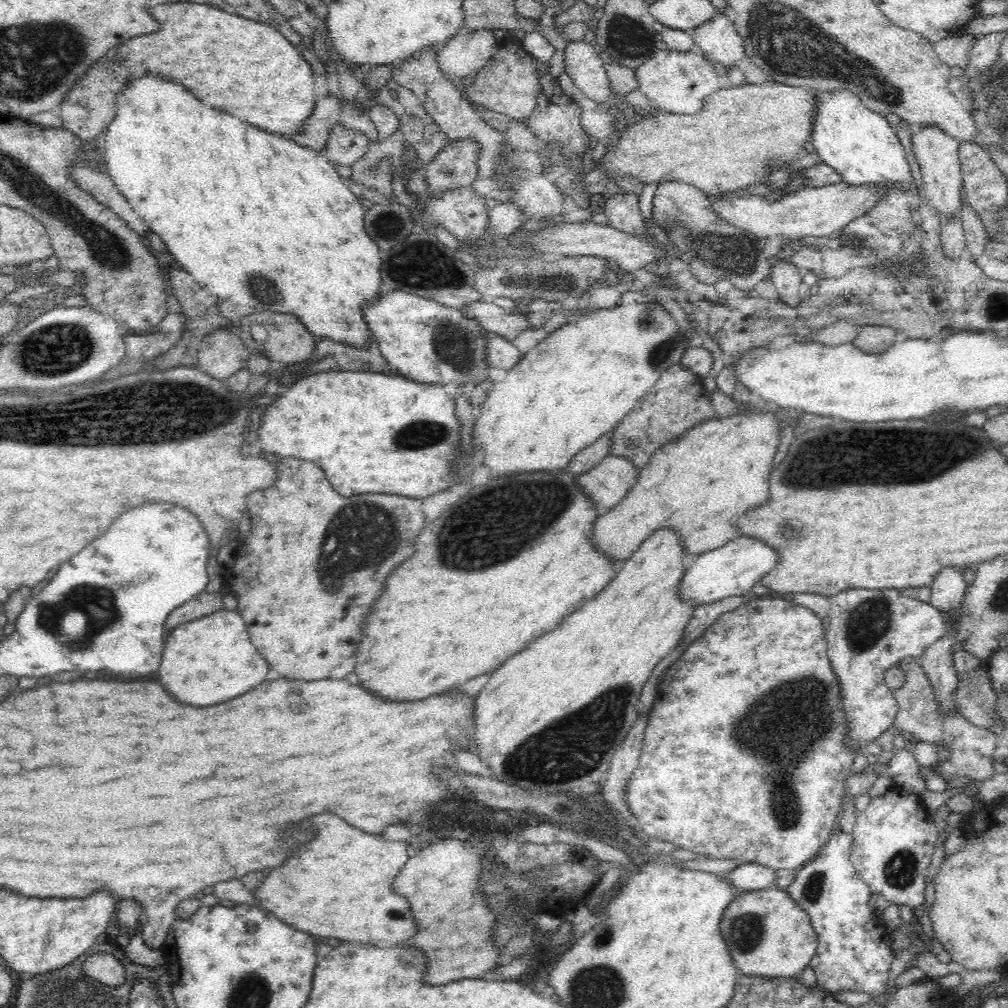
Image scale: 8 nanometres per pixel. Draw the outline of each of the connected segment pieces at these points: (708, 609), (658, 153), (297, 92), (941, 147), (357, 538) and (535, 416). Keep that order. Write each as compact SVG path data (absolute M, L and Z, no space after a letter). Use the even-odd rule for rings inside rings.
M738 595L724 598L710 604L700 605L694 610L692 618L684 630L684 636L680 640L680 644L693 642L697 638L699 631L703 631L709 626L712 626L722 614L736 610L738 606L742 606L744 602L750 600L751 595Z
M767 80L761 84L724 86L704 100L704 106L696 114L670 114L659 111L656 116L640 122L620 120L617 126L617 143L608 146L608 152L595 162L606 171L608 182L628 174L646 183L662 181L683 182L707 195L723 195L758 185L768 180L768 164L792 164L805 154L804 144L812 138L812 126L816 118L818 99L807 87L785 85Z
M178 1L174 2L174 4L158 4L158 6L154 6L152 10L152 16L162 24L162 28L158 30L158 32L154 32L154 34L148 34L148 36L140 36L140 38L132 38L130 42L126 42L120 50L118 50L118 60L114 60L114 62L100 62L98 66L94 66L90 72L88 72L88 76L86 78L82 78L82 82L66 96L66 100L57 107L56 110L60 112L61 119L63 121L62 128L66 128L74 134L74 136L80 138L80 140L97 140L99 144L101 143L102 136L104 136L104 132L106 130L106 126L108 126L108 122L112 122L112 114L116 114L116 96L118 96L118 92L120 90L124 90L124 86L128 84L128 80L132 78L132 76L144 76L144 74L148 74L148 72L152 72L152 70L156 70L158 74L162 74L164 78L168 78L168 80L172 80L172 82L184 82L184 86L188 86L190 90L192 90L192 94L196 94L196 98L200 98L202 102L206 102L208 106L218 106L218 108L222 108L222 110L226 110L228 114L232 114L232 116L238 116L242 122L248 122L248 124L252 124L252 126L256 126L262 130L266 130L270 133L276 133L279 135L290 135L290 134L298 134L298 130L302 128L302 124L304 124L304 120L312 114L312 110L314 110L314 104L316 104L317 98L314 97L314 77L312 77L312 67L310 63L308 63L304 58L302 52L296 49L296 46L293 45L278 29L274 28L274 26L269 24L264 24L243 16L238 15L236 12L231 12L229 9L220 9L218 6L213 4L198 4L198 3L190 3Z
M926 125L922 126L919 132L913 134L911 141L921 168L921 186L926 195L926 203L940 213L942 222L946 222L952 217L959 217L964 197L962 195L963 178L958 139L953 139L934 125Z
M284 457L281 459L281 465L278 466L278 478L274 480L274 484L270 484L264 490L256 490L248 496L248 512L250 512L250 520L252 520L252 534L242 544L242 550L236 552L236 560L234 560L234 566L230 568L230 574L228 576L224 574L224 586L238 601L237 611L244 616L244 620L248 624L250 641L268 661L268 680L279 678L320 680L320 678L328 678L332 668L340 666L349 656L354 657L356 655L356 650L364 638L364 620L370 616L374 602L382 596L388 576L406 558L410 558L414 554L414 550L416 550L414 544L416 544L427 520L422 513L422 498L408 498L384 493L366 493L345 497L334 490L324 470L320 466L316 466L314 462Z
M651 290L626 292L622 294L619 303L612 308L599 308L598 310L572 317L571 320L562 325L558 330L548 334L541 339L536 346L527 352L522 352L522 358L507 370L505 378L500 382L494 382L492 392L488 394L487 400L481 405L481 414L476 430L474 430L474 440L478 442L476 448L484 446L486 456L483 457L483 464L488 466L492 476L504 476L504 474L516 474L516 472L532 472L532 470L554 470L554 468L564 468L568 466L575 454L583 448L590 446L603 434L614 429L619 422L636 406L643 396L650 390L660 374L668 370L672 364L680 363L684 352L690 348L690 337L682 333L678 328L678 322L666 311L660 303L660 299Z

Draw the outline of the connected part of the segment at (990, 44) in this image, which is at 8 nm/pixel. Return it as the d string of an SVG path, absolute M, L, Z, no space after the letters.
M998 32L982 35L975 39L974 46L969 50L970 70L974 74L982 74L993 68L1006 35L1007 33Z

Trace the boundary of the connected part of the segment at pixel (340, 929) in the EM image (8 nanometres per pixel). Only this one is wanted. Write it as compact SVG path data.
M320 814L312 818L312 824L314 828L318 828L318 836L298 848L282 868L270 872L270 878L264 880L262 888L256 894L262 906L276 914L282 922L288 922L298 930L314 936L340 938L362 944L398 944L410 940L418 932L410 901L392 890L394 878L400 874L410 858L406 842L392 842L382 836L362 832L360 828L356 830L356 826L350 826L344 818L338 818L336 814Z

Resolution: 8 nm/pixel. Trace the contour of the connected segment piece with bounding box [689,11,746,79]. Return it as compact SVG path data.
M716 11L712 18L689 33L723 79L728 68L735 66L735 62L746 55L743 38L725 13Z

